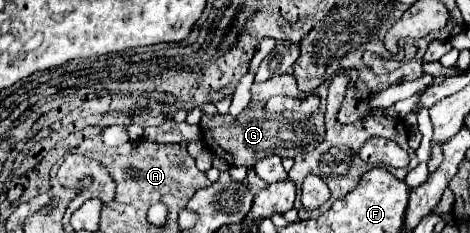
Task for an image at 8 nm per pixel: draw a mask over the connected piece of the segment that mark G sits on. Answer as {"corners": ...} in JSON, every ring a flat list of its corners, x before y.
{"corners":[[292,74,274,76,272,80,266,80,266,82,254,82,250,106,240,116,226,122,226,116,222,116,222,114,214,114,214,116,202,114,200,128,202,128,204,144,208,146,208,150,216,152,228,164,254,166,254,162,260,160,260,156,268,156,268,152,276,152,282,158,286,158,286,156,294,158,298,154,304,154,304,152,310,152,312,148,316,148,324,140,324,134,326,134,324,112,314,116,314,120,284,120,284,122,274,120,272,122,272,116,268,116,264,112,264,104,276,94,284,94,284,96,292,96,292,98,308,96,296,88,296,80]]}

